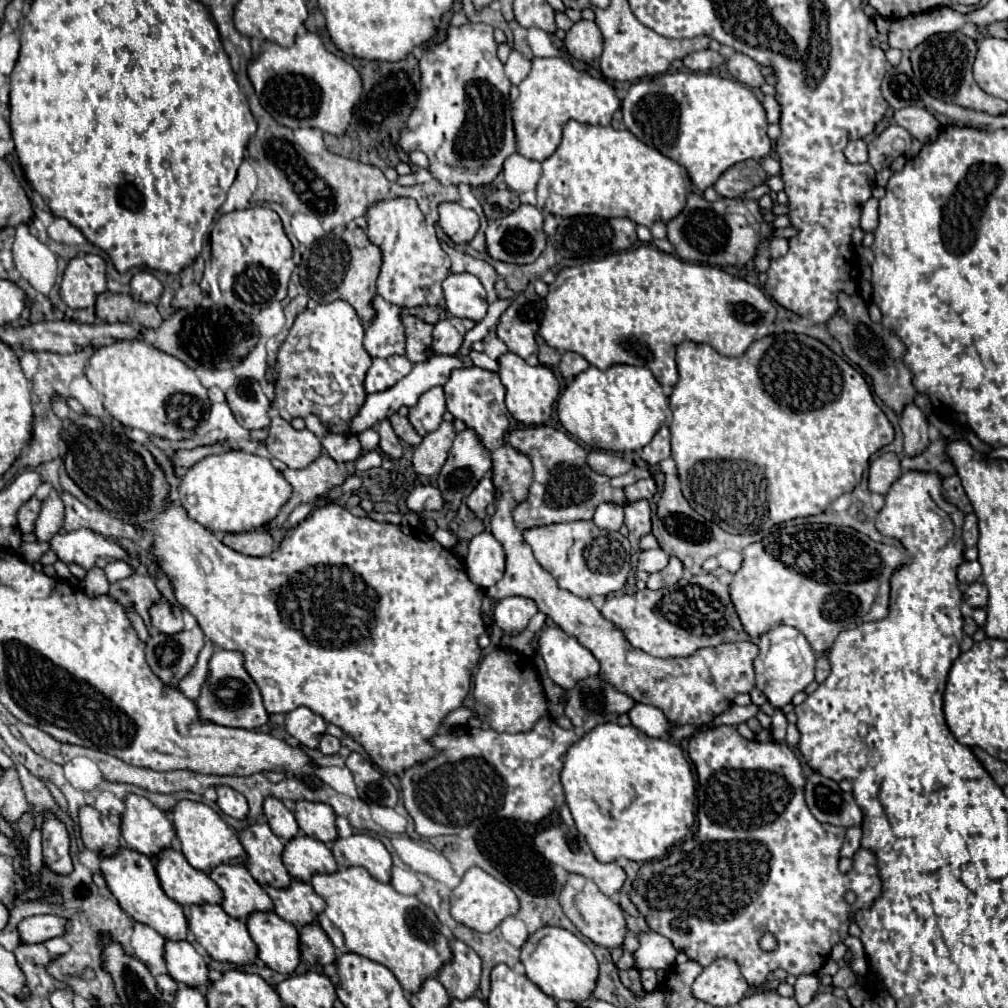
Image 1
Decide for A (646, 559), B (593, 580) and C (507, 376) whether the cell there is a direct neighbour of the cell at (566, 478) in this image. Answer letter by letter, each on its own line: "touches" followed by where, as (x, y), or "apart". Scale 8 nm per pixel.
A: apart
B: touches (557, 522)
C: touches (533, 425)

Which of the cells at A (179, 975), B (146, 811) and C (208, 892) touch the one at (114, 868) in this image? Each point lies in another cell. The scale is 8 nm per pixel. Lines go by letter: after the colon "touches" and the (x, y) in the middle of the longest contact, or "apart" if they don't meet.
A: touches (176, 939)
B: touches (136, 850)
C: touches (161, 887)

